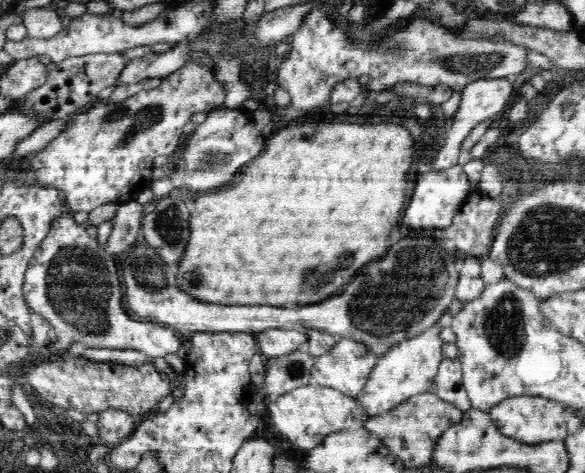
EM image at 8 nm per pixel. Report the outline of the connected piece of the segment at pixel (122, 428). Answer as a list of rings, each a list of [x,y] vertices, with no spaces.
[[[114,408],[98,412],[96,425],[100,443],[109,447],[119,444],[135,430],[132,414]]]

